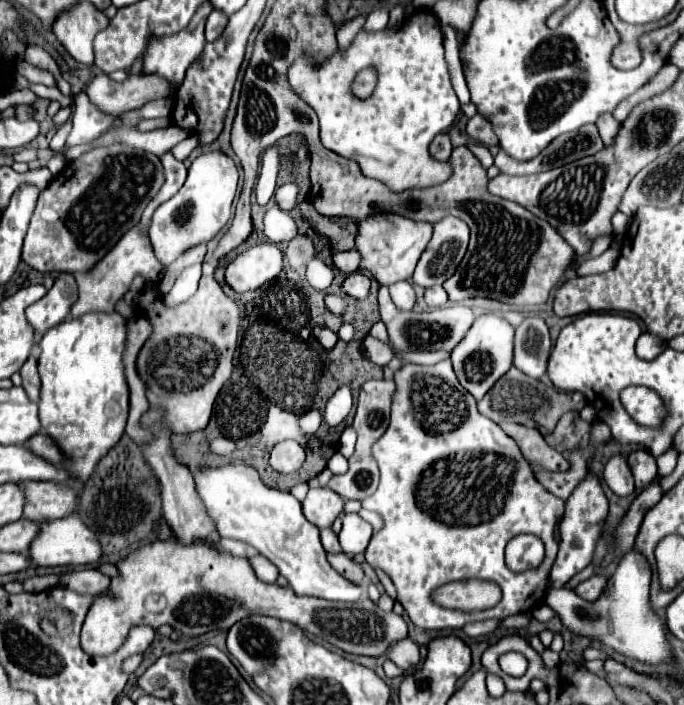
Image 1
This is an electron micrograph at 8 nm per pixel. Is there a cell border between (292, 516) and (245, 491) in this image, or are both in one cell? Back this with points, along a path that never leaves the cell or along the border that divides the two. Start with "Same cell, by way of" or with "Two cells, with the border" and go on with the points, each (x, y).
Same cell, by way of (271, 502)

